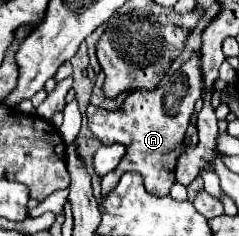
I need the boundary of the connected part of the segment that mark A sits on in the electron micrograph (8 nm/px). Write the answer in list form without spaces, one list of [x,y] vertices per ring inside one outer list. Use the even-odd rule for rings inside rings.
[[[192,53],[190,59],[170,77],[170,81],[162,89],[154,91],[132,91],[120,109],[106,111],[102,107],[90,105],[86,109],[88,127],[104,145],[122,143],[126,145],[126,155],[120,165],[102,177],[102,193],[112,191],[124,171],[138,171],[144,177],[144,185],[154,195],[168,195],[174,183],[176,159],[184,151],[184,133],[190,125],[190,115],[194,111],[194,103],[202,97],[202,55]]]

